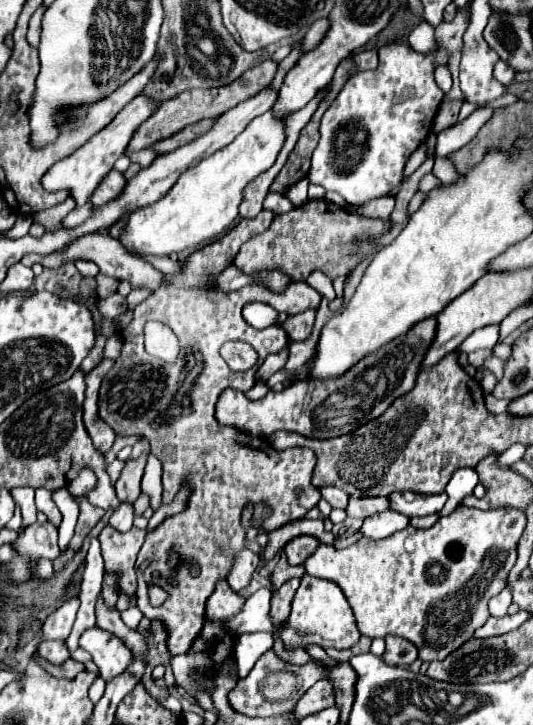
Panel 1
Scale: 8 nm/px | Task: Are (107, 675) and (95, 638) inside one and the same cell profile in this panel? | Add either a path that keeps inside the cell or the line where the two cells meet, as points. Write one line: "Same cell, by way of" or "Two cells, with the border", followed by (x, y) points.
Same cell, by way of (108, 660)

